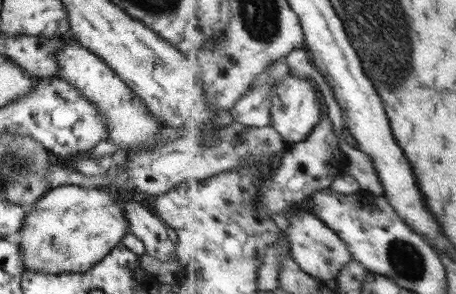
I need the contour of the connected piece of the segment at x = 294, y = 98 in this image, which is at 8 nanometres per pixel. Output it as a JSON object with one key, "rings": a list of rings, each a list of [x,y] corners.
{"rings":[[[292,72],[292,95],[274,95],[271,126],[284,136],[288,143],[305,142],[319,126],[324,115],[320,101],[321,91],[310,78],[303,79]]]}

